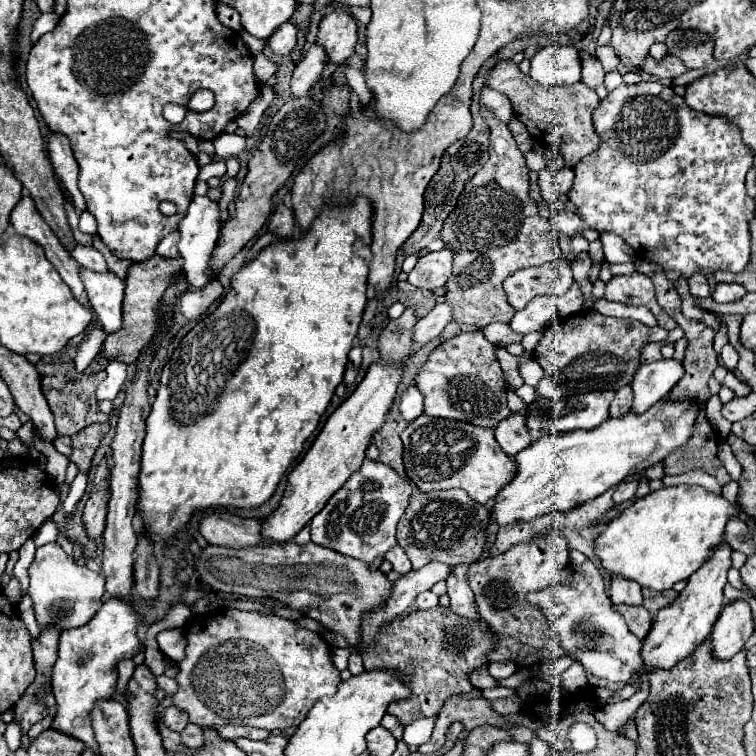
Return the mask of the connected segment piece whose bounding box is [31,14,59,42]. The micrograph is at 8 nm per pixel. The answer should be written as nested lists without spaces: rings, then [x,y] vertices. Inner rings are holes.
[[[41,14],[41,18],[35,22],[35,28],[33,28],[33,34],[31,34],[31,40],[37,42],[43,34],[51,32],[59,22],[59,16],[57,14]]]

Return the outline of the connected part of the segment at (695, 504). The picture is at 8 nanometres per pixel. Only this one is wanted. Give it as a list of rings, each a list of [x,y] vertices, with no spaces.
[[[665,486],[657,492],[649,492],[647,496],[635,500],[617,518],[613,518],[603,530],[603,534],[597,538],[595,556],[601,560],[601,566],[609,574],[621,574],[653,590],[667,590],[675,582],[687,580],[713,556],[713,550],[723,542],[725,524],[733,516],[739,516],[739,508],[725,500],[721,494],[709,492],[703,486]]]

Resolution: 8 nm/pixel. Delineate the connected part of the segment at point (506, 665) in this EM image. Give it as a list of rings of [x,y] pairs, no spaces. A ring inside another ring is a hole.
[[[493,662],[493,664],[489,664],[487,668],[489,668],[489,674],[491,674],[495,680],[499,680],[499,678],[509,678],[509,676],[517,670],[517,666],[515,666],[513,662]]]

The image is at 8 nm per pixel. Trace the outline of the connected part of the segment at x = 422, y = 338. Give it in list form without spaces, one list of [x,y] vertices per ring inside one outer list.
[[[443,302],[435,306],[427,316],[419,318],[413,326],[413,348],[421,348],[433,338],[437,338],[447,322],[451,322],[451,306]]]

